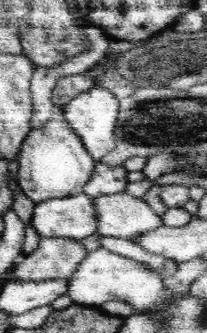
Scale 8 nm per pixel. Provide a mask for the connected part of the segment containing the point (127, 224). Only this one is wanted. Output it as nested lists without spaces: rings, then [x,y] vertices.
[[[121,192],[98,197],[94,199],[93,203],[94,208],[96,208],[96,216],[98,216],[96,233],[102,236],[114,236],[128,241],[132,241],[132,239],[136,241],[144,233],[163,225],[162,218],[146,204],[147,202],[144,198],[136,199],[132,195]]]

